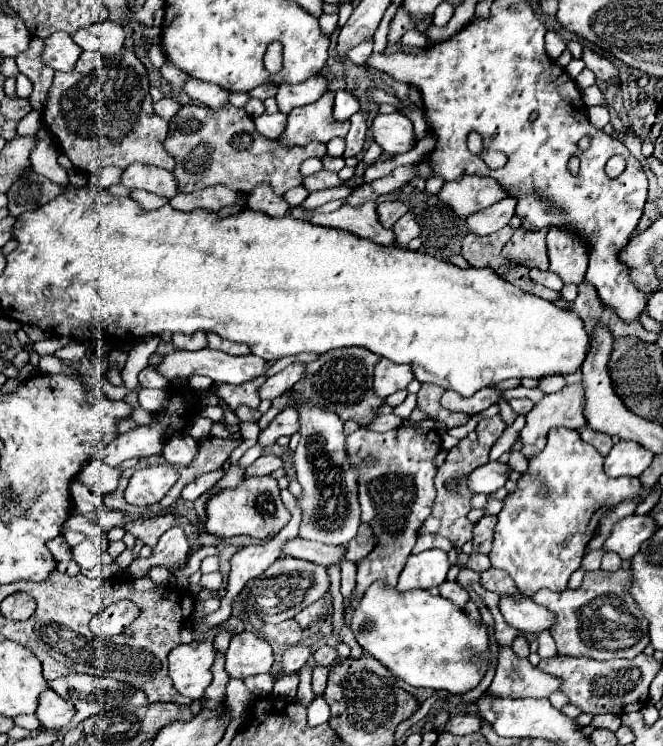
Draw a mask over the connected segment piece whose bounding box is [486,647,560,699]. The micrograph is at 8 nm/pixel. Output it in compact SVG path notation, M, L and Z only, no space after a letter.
M510 647L500 649L498 667L486 695L510 699L546 699L560 689L560 681L550 673L530 665L528 659L518 659Z

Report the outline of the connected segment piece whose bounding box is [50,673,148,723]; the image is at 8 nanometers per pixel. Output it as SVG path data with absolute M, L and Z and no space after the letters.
M70 673L66 677L58 677L58 679L50 681L50 687L60 697L64 697L66 701L70 701L76 707L76 715L74 715L76 723L82 723L86 717L90 717L94 713L104 713L104 711L110 711L110 709L116 709L122 705L134 705L134 707L148 705L148 699L144 697L144 693L136 691L132 685L116 681L116 679L106 679L106 677L100 679L100 677L94 677L88 673Z

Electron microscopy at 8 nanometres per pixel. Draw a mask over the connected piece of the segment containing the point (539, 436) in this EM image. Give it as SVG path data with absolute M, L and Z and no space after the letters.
M582 383L564 387L558 393L546 395L528 415L526 415L526 427L520 433L522 449L520 453L526 459L532 459L538 455L546 445L546 435L552 427L572 427L582 429L586 425L586 419L582 415L584 407L584 393Z

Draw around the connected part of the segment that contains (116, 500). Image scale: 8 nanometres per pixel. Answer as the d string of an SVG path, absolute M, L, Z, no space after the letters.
M124 471L120 475L120 481L118 481L118 489L104 495L104 503L108 509L118 509L118 511L126 511L126 513L134 513L134 511L140 511L138 507L132 507L130 503L126 503L126 499L122 497L124 495L124 489L126 489L126 481L128 481L128 471Z

